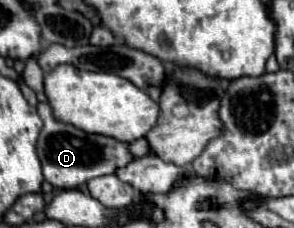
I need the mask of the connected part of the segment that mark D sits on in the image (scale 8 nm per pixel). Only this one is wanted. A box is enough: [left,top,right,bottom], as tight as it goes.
[38,104,134,188]

